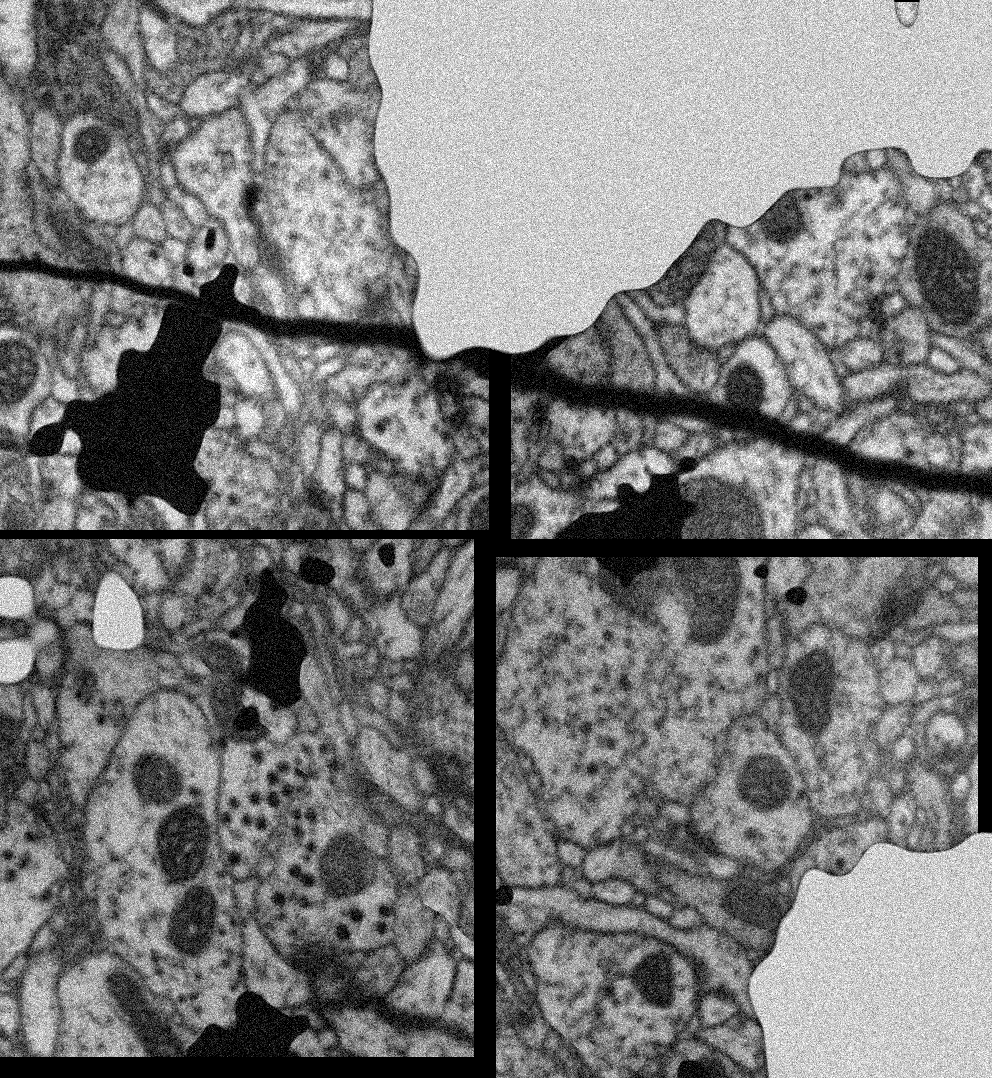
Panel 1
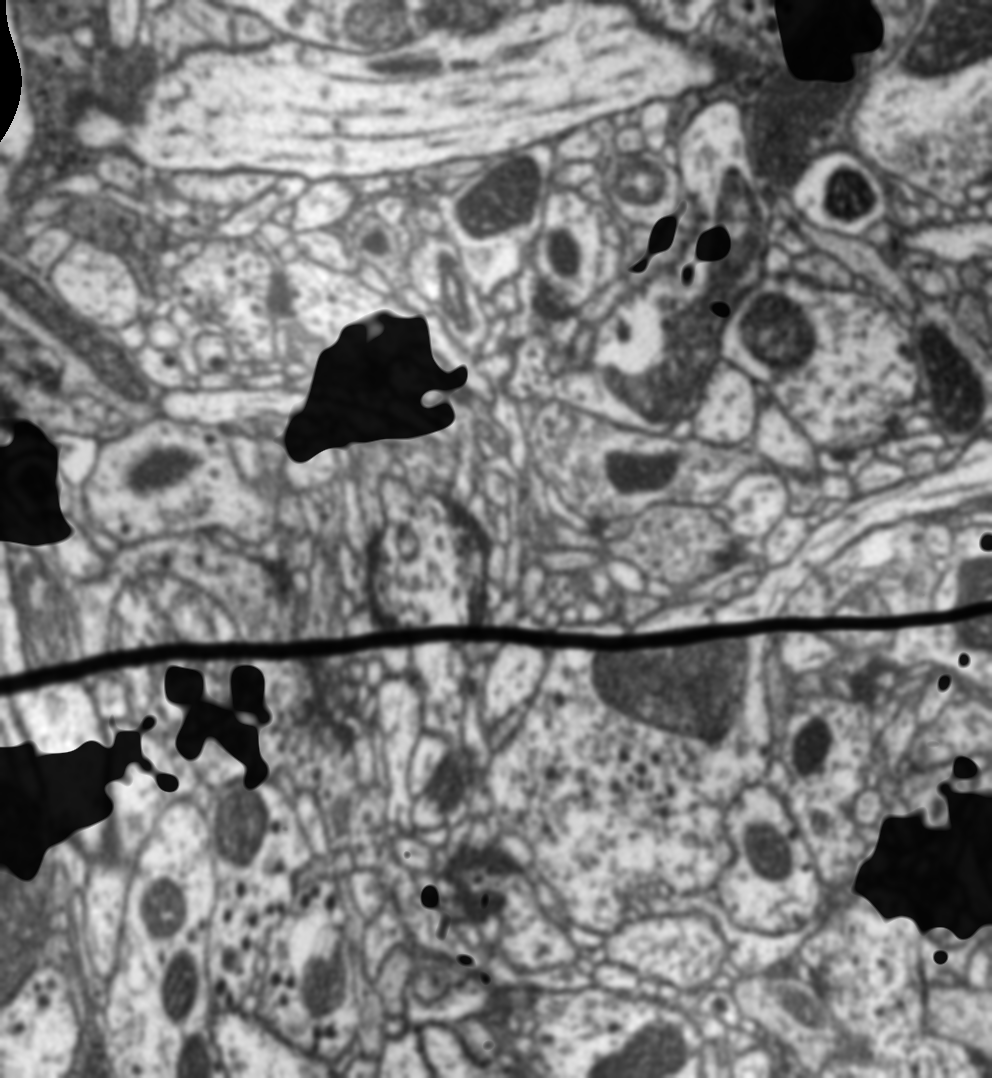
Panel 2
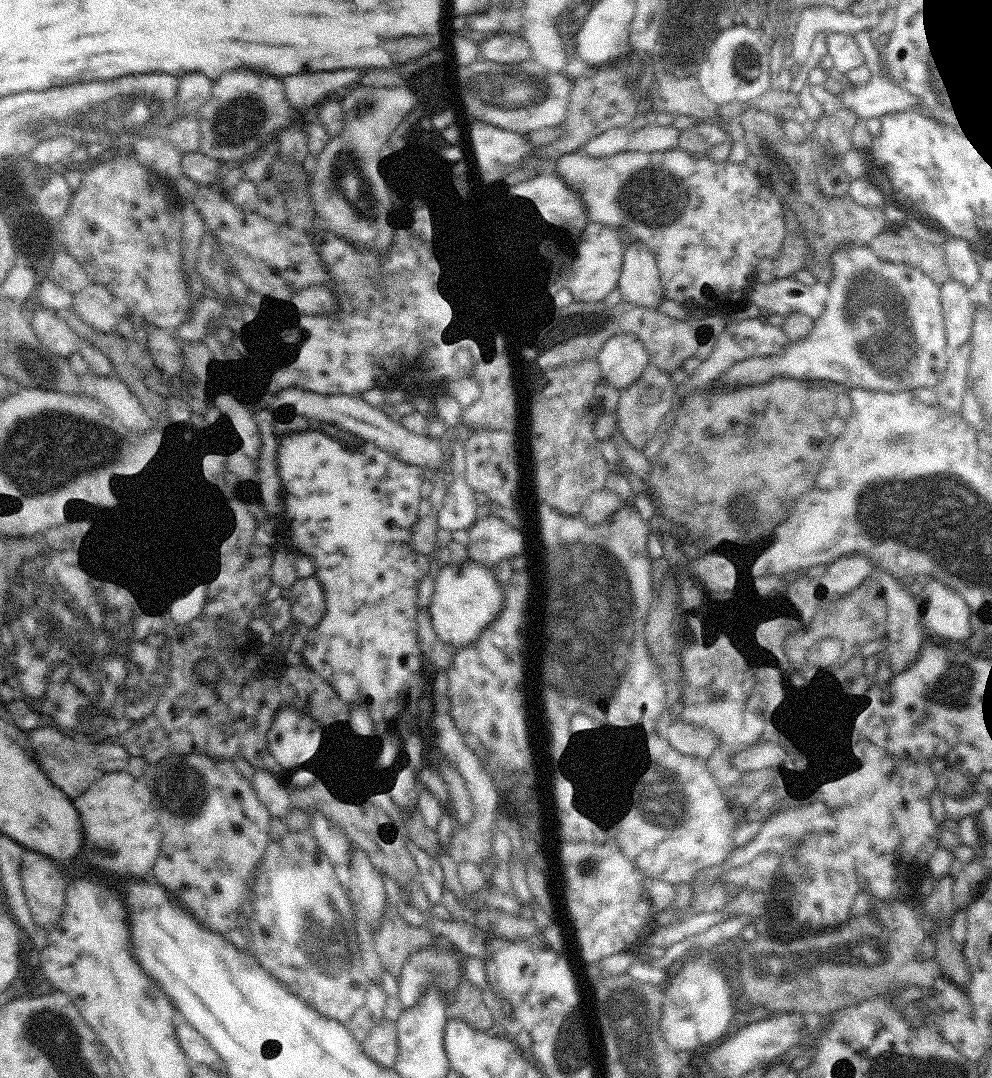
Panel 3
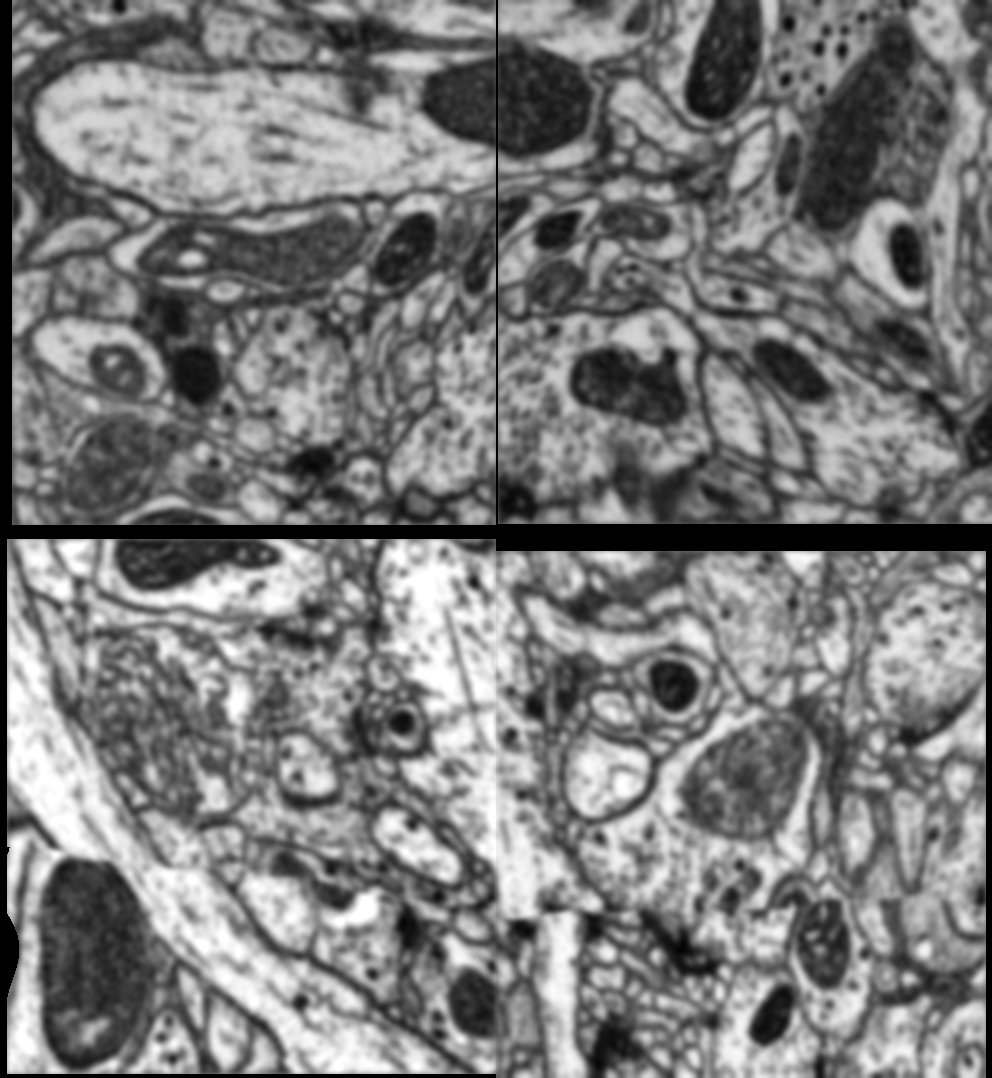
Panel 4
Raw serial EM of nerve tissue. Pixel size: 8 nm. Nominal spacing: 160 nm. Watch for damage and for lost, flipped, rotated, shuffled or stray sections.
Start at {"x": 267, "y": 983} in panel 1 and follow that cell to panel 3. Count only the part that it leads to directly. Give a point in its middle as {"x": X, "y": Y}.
{"x": 197, "y": 1047}

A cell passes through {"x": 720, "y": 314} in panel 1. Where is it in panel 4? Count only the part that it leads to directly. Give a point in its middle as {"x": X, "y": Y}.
{"x": 734, "y": 410}

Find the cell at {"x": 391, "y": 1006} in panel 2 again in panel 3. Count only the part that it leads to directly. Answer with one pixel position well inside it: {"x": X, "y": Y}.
{"x": 394, "y": 942}

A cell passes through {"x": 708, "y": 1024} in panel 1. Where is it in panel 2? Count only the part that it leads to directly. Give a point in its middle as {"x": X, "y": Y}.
{"x": 751, "y": 1074}

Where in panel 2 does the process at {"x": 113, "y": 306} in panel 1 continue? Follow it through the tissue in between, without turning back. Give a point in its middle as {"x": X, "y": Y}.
{"x": 221, "y": 407}

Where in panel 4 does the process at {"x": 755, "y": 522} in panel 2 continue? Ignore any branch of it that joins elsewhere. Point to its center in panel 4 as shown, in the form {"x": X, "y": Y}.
{"x": 807, "y": 519}

